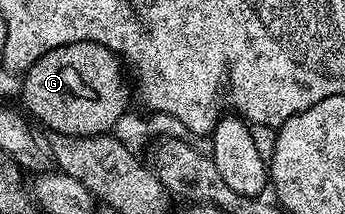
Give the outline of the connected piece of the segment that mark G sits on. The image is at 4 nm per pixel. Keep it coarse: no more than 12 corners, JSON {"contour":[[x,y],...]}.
{"contour":[[89,41],[35,58],[19,100],[53,134],[125,116],[119,56]]}

